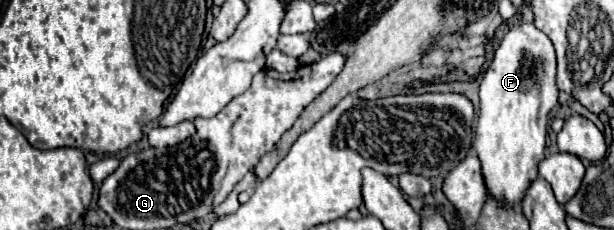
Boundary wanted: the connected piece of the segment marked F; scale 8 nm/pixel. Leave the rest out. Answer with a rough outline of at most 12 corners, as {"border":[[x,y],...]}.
{"border":[[512,26],[480,84],[474,152],[520,204],[544,160],[556,54]]}

